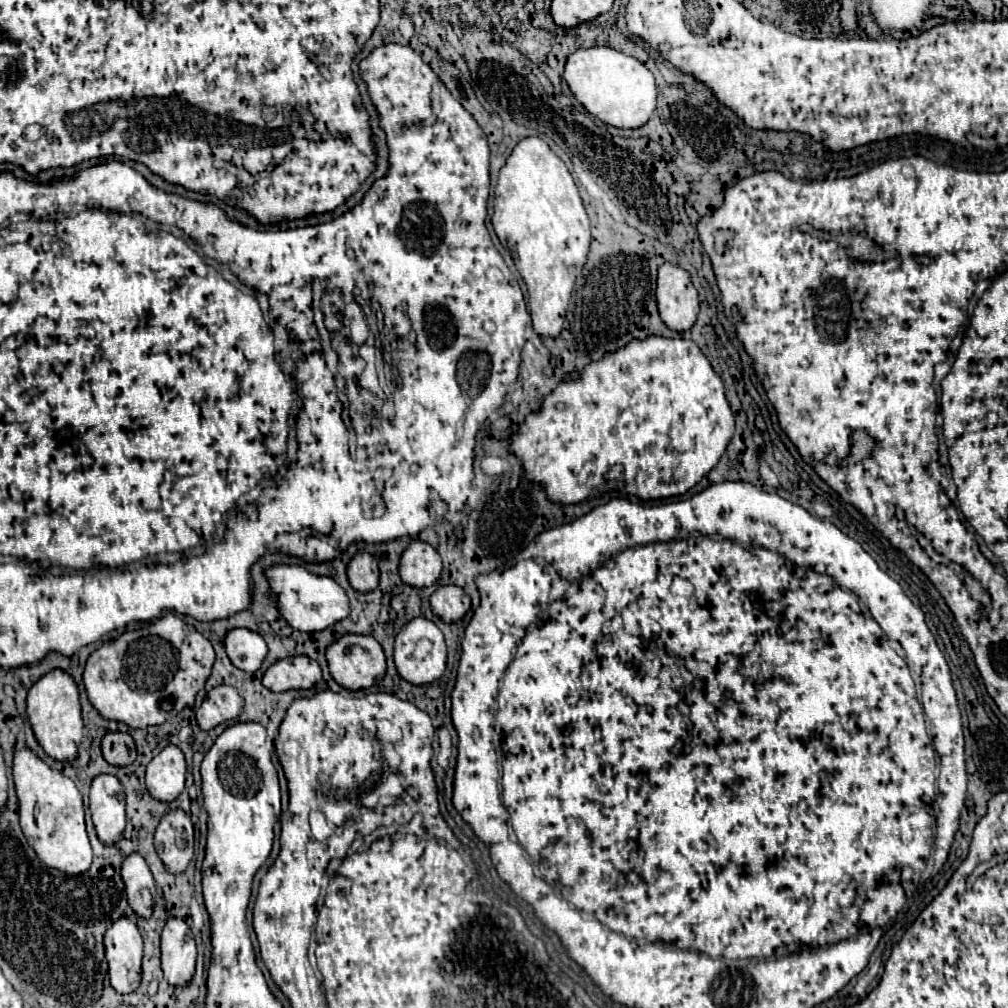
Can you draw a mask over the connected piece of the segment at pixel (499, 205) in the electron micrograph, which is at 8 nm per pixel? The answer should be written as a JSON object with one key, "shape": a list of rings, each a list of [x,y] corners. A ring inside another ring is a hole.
{"shape":[[[525,137],[519,141],[501,167],[491,223],[527,285],[535,333],[541,337],[557,337],[565,321],[573,283],[589,253],[591,231],[589,217],[567,165],[541,137]]]}

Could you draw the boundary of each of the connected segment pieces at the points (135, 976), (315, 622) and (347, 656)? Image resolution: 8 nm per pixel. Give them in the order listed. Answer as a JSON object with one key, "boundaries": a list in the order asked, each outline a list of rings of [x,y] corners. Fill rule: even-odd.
{"boundaries":[[[[119,917],[105,933],[109,979],[117,993],[131,993],[141,979],[143,939],[133,919]]],[[[283,563],[267,567],[265,577],[269,581],[271,599],[275,601],[281,617],[297,631],[307,633],[323,631],[349,615],[349,597],[333,577],[315,575],[301,565],[283,565]]],[[[343,635],[327,647],[331,677],[349,691],[371,687],[385,675],[385,655],[371,635]]]]}

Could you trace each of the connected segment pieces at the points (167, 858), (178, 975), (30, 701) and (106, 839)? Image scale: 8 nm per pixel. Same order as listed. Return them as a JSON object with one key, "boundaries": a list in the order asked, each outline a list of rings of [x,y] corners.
{"boundaries":[[[[183,809],[167,811],[155,831],[155,849],[173,873],[187,869],[193,857],[193,823]]],[[[167,917],[161,931],[163,975],[171,985],[185,985],[195,973],[195,939],[187,923],[179,917]]],[[[53,669],[33,683],[27,695],[27,717],[39,745],[49,757],[69,761],[77,755],[77,745],[83,739],[83,717],[77,683],[67,671]]],[[[99,775],[91,783],[89,809],[103,843],[115,843],[125,829],[125,793],[115,775]]]]}

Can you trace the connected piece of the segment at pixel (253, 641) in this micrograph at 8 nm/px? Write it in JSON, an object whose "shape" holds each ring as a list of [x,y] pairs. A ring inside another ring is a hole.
{"shape":[[[245,627],[227,631],[223,643],[231,663],[247,673],[255,673],[267,655],[265,639],[259,633],[249,631]]]}

